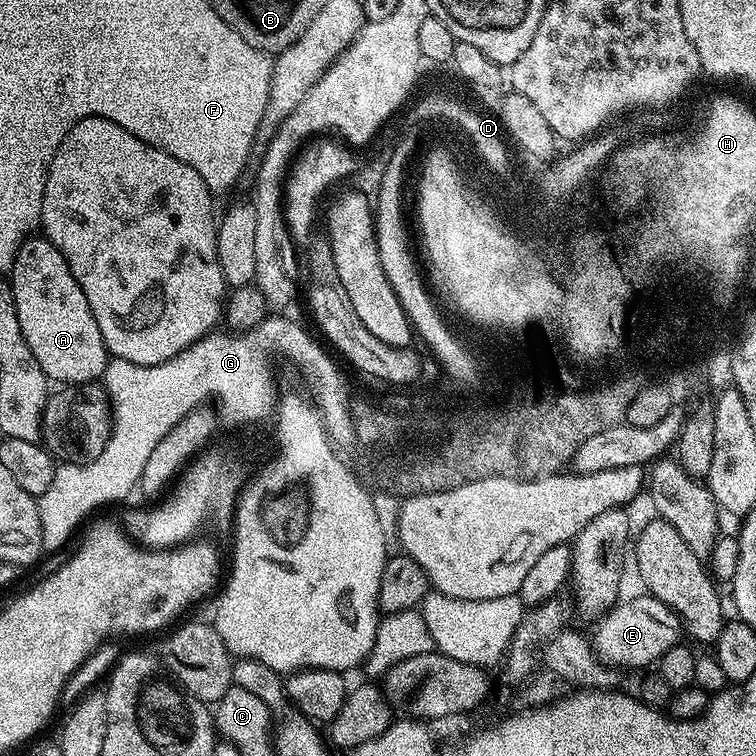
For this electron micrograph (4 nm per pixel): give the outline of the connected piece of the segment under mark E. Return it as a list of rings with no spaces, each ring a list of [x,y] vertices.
[[[641,594],[633,600],[621,599],[604,613],[594,636],[594,651],[609,666],[625,664],[628,668],[655,665],[661,656],[682,640],[682,621],[673,608],[667,608],[658,598]]]

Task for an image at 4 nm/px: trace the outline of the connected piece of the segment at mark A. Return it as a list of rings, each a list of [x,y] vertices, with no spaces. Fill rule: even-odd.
[[[33,235],[18,250],[10,269],[10,283],[18,325],[49,381],[61,380],[64,386],[99,381],[108,369],[110,353],[68,259],[43,235]]]

